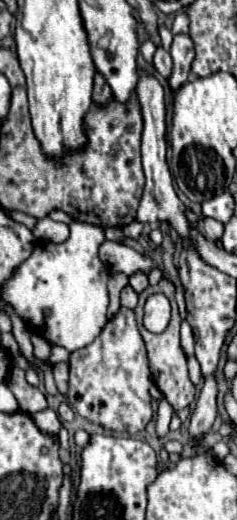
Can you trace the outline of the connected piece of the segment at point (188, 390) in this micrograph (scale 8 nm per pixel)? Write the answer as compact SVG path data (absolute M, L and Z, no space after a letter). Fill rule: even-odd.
M161 279L157 285L149 285L143 293L139 293L139 303L135 307L135 317L137 317L137 325L139 325L139 331L141 331L141 337L147 345L147 353L149 353L149 363L151 363L151 377L155 379L155 385L159 387L159 391L163 393L163 397L173 405L175 411L179 409L185 409L191 405L193 397L195 397L195 387L191 385L189 381L189 375L187 375L187 357L179 345L179 325L181 325L181 319L179 319L179 313L177 313L177 303L175 303L175 285L167 279ZM153 293L163 293L169 301L171 301L171 321L167 325L167 329L159 335L147 331L143 327L143 303L149 295Z

